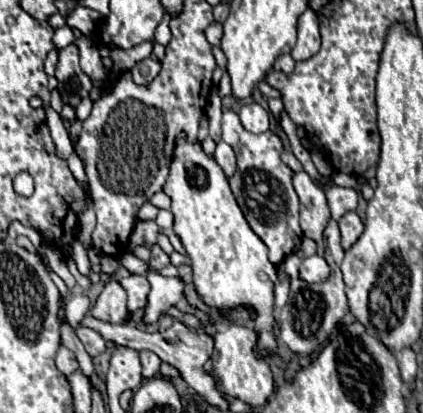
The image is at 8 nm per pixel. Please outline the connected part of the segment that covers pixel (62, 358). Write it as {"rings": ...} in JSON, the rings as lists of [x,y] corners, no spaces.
{"rings":[[[64,345],[58,349],[58,355],[56,355],[56,365],[58,365],[58,369],[68,377],[68,375],[72,375],[76,369],[78,369],[78,361],[76,361],[76,357],[72,355],[72,351],[70,349],[66,349]]]}

